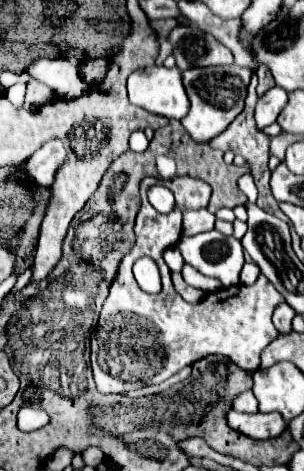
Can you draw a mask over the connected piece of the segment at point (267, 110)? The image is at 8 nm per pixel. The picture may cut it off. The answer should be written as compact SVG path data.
M274 86L272 90L266 92L266 96L262 96L256 104L256 124L260 128L266 128L270 124L276 122L280 110L288 104L288 92L284 92L280 86Z

